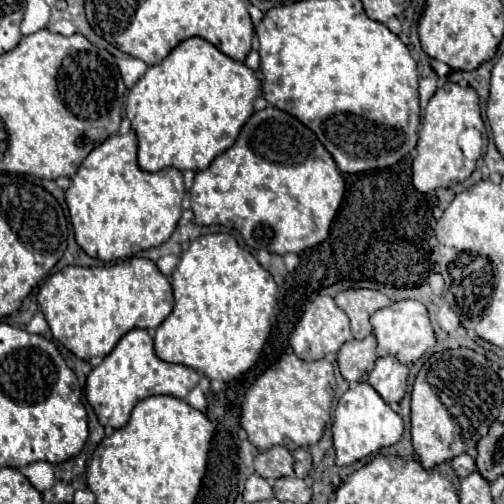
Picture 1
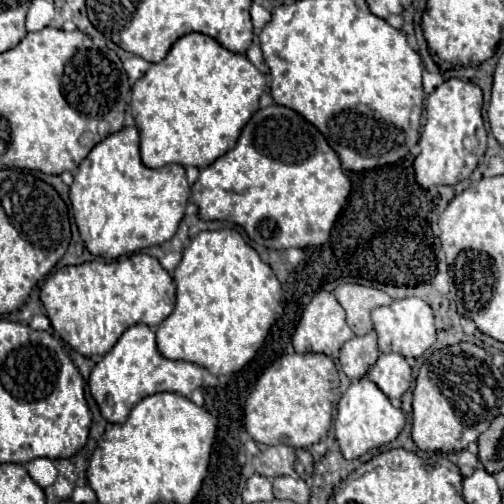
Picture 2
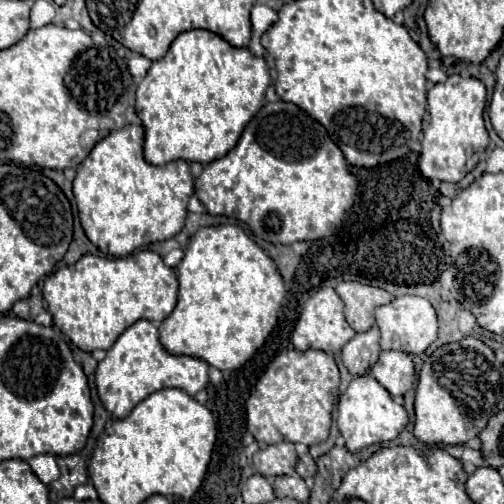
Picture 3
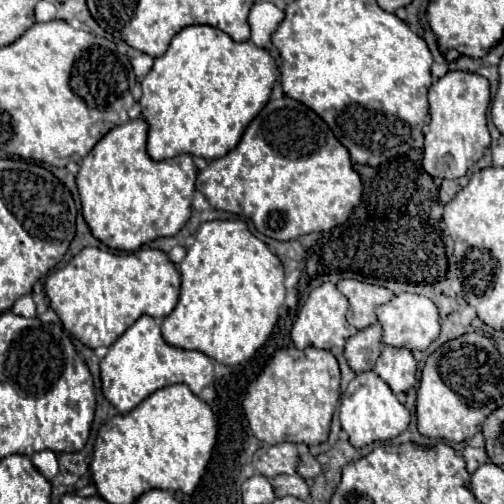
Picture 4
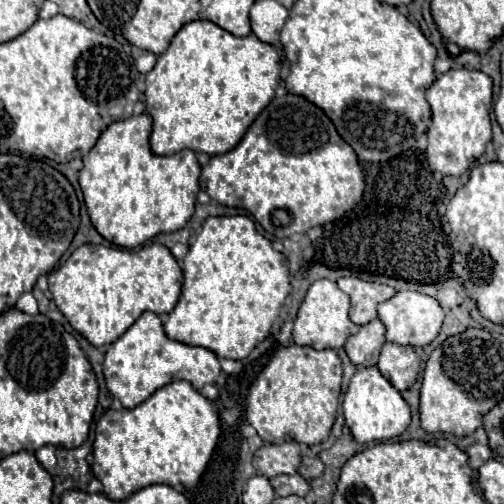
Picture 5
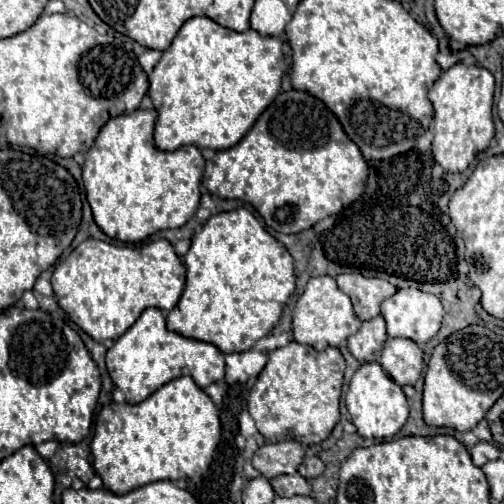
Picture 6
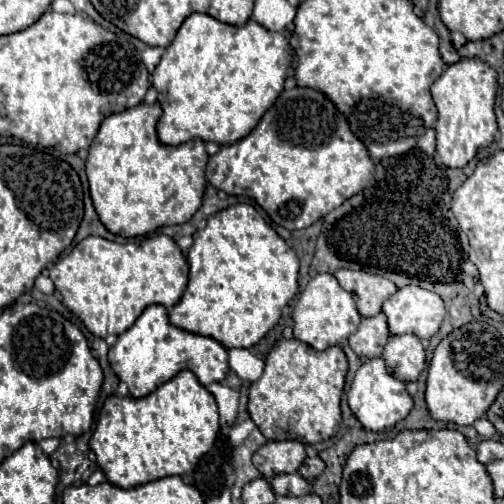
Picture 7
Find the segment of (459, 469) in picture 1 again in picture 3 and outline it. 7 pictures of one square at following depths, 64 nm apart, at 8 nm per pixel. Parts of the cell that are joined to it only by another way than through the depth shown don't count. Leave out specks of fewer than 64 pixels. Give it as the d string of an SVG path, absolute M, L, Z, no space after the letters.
M464 448L464 450L462 450L460 460L462 460L464 470L466 470L466 474L468 474L468 476L470 476L476 468L480 468L480 466L484 466L484 464L486 464L486 460L484 460L482 452L480 452L480 450L472 450L472 448Z

